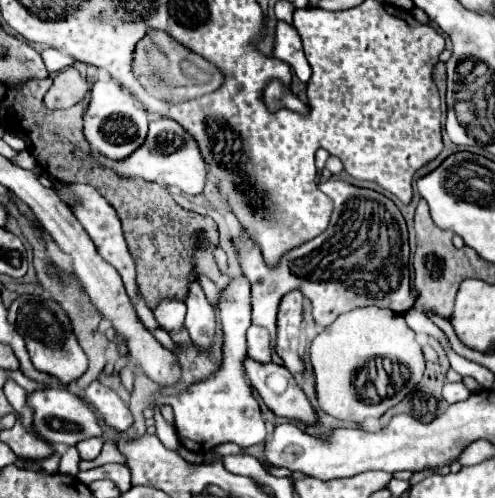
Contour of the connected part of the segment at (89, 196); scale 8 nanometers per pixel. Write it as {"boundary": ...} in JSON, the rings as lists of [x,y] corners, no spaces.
{"boundary":[[[73,183],[69,184],[65,189],[65,192],[74,192],[78,197],[78,205],[72,207],[72,213],[74,217],[80,221],[80,225],[84,227],[84,231],[90,235],[92,243],[96,245],[96,251],[100,253],[102,259],[106,259],[122,277],[122,283],[126,287],[126,293],[128,297],[132,299],[132,303],[136,305],[138,303],[138,281],[136,281],[136,263],[132,261],[132,255],[126,247],[126,241],[122,237],[122,229],[120,229],[120,219],[116,215],[116,211],[112,209],[112,205],[108,201],[104,201],[104,197],[87,184]]]}

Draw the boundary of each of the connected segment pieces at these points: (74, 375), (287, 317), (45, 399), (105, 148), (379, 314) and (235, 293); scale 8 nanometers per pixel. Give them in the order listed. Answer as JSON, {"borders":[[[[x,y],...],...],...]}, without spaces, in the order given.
{"borders":[[[[18,295],[8,309],[8,323],[24,337],[30,359],[38,371],[56,377],[64,385],[76,381],[86,371],[88,359],[72,333],[66,313],[56,301],[36,295]]],[[[290,291],[280,301],[278,311],[278,339],[276,353],[284,359],[284,367],[296,377],[304,375],[304,361],[298,353],[300,345],[300,325],[302,325],[302,293]]],[[[56,387],[36,389],[26,395],[26,403],[34,411],[34,423],[32,423],[34,433],[52,445],[58,445],[58,443],[76,445],[82,439],[102,435],[102,429],[92,409],[88,409],[88,405],[84,405],[80,397],[72,397],[72,393],[66,389],[56,389]]],[[[96,81],[92,89],[88,91],[90,99],[84,109],[82,121],[84,121],[84,137],[90,143],[92,149],[100,151],[102,155],[110,159],[124,159],[132,151],[136,151],[148,133],[148,115],[142,109],[142,105],[128,95],[118,83],[114,81]]],[[[356,307],[352,311],[346,311],[342,315],[338,315],[338,319],[328,325],[314,341],[310,347],[310,363],[314,367],[316,373],[316,393],[318,393],[318,401],[322,411],[330,413],[332,417],[340,419],[340,421],[354,421],[354,423],[362,423],[368,417],[380,417],[382,413],[386,413],[392,405],[398,403],[398,399],[394,401],[382,401],[378,405],[366,405],[358,399],[356,387],[354,387],[354,379],[358,369],[364,365],[366,359],[376,359],[376,357],[390,357],[402,365],[406,365],[410,369],[410,387],[416,387],[424,375],[424,353],[422,347],[416,341],[416,333],[406,325],[402,315],[396,315],[392,309],[382,309],[382,307]]],[[[246,277],[240,279],[232,279],[222,295],[220,301],[220,321],[222,321],[222,331],[224,331],[224,363],[222,369],[208,377],[202,383],[196,383],[192,387],[188,387],[184,393],[174,395],[174,397],[164,397],[162,403],[168,403],[174,409],[174,427],[178,433],[180,443],[194,451],[194,453],[208,453],[214,447],[222,445],[222,443],[236,443],[240,447],[250,447],[254,443],[264,443],[266,439],[266,427],[264,427],[264,419],[258,407],[258,401],[252,397],[250,387],[248,387],[248,377],[244,373],[244,357],[246,357],[246,329],[251,325],[251,285],[246,281]]]]}

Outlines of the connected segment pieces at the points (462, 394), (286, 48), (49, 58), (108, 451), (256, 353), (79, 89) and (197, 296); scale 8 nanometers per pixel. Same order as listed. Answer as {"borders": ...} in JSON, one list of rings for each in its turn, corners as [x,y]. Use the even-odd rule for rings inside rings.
{"borders":[[[[458,381],[458,383],[446,383],[442,395],[444,395],[444,399],[446,399],[448,403],[456,403],[456,401],[468,399],[468,397],[472,395],[472,391],[470,391],[462,381]]],[[[278,21],[276,27],[276,47],[274,47],[274,57],[292,65],[296,77],[306,83],[310,79],[310,63],[306,61],[306,55],[302,51],[302,41],[300,33],[296,33],[294,25],[288,25],[284,21]]],[[[42,49],[40,55],[44,59],[44,65],[46,65],[48,73],[58,73],[58,71],[62,71],[62,69],[66,69],[66,67],[70,67],[74,63],[72,57],[64,55],[64,53],[56,51],[56,49]]],[[[110,441],[110,445],[106,443],[106,445],[102,447],[102,453],[100,453],[96,459],[92,459],[92,461],[80,459],[80,469],[86,471],[86,469],[100,467],[100,465],[106,465],[106,463],[124,463],[124,457],[120,455],[120,451],[116,449],[116,445],[114,445],[112,441]]],[[[252,325],[248,329],[248,357],[258,363],[270,363],[272,351],[270,351],[270,335],[266,329]]],[[[66,69],[54,77],[52,87],[44,95],[44,105],[46,109],[52,109],[52,111],[68,109],[78,101],[82,101],[86,97],[84,95],[86,91],[88,91],[86,79],[82,79],[76,69]]],[[[194,281],[190,285],[186,307],[188,307],[186,329],[192,337],[192,341],[200,349],[208,349],[208,345],[212,345],[212,341],[214,341],[216,315],[214,315],[214,307],[208,303],[208,299],[206,299],[202,287],[198,285],[198,281]]]]}

